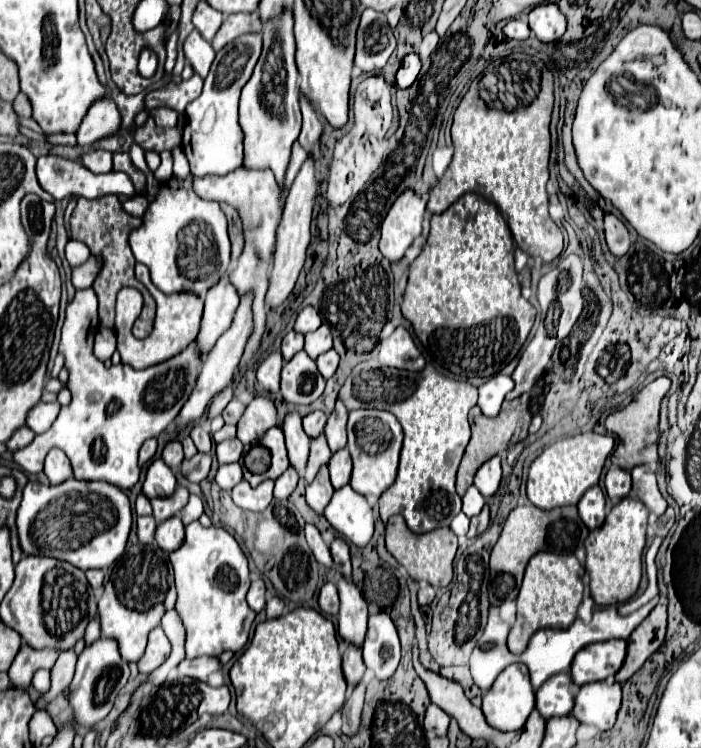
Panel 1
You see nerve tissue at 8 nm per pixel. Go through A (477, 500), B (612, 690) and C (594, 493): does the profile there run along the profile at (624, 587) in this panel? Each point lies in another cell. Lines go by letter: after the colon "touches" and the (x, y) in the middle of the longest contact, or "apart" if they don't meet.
A: apart
B: apart
C: touches (601, 524)

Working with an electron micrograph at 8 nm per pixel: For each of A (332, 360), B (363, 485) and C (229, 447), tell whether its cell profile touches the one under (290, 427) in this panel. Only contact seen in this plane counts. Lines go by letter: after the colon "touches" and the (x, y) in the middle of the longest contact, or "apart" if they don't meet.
A: apart
B: apart
C: apart

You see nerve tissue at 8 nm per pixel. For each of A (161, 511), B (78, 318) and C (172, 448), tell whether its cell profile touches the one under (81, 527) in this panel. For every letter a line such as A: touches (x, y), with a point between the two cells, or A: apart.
A: apart
B: touches (100, 480)
C: apart

